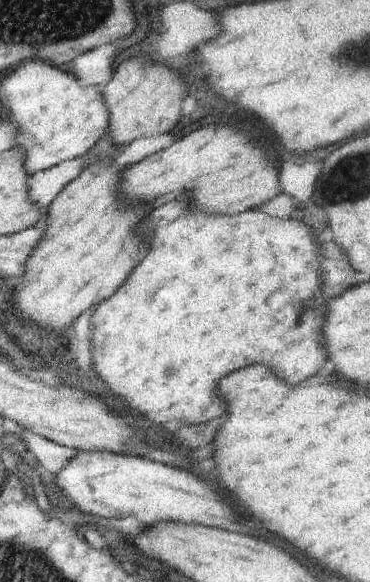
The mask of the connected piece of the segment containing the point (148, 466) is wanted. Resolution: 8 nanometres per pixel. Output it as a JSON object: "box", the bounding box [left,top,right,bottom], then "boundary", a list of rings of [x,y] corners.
{"box":[56,451,238,531],"boundary":[[[82,451],[58,471],[56,485],[80,513],[99,519],[133,517],[151,525],[170,520],[214,528],[220,525],[220,529],[238,531],[238,515],[234,513],[234,507],[207,483],[205,475],[196,472],[193,467],[168,467],[147,458],[122,453]]]}

